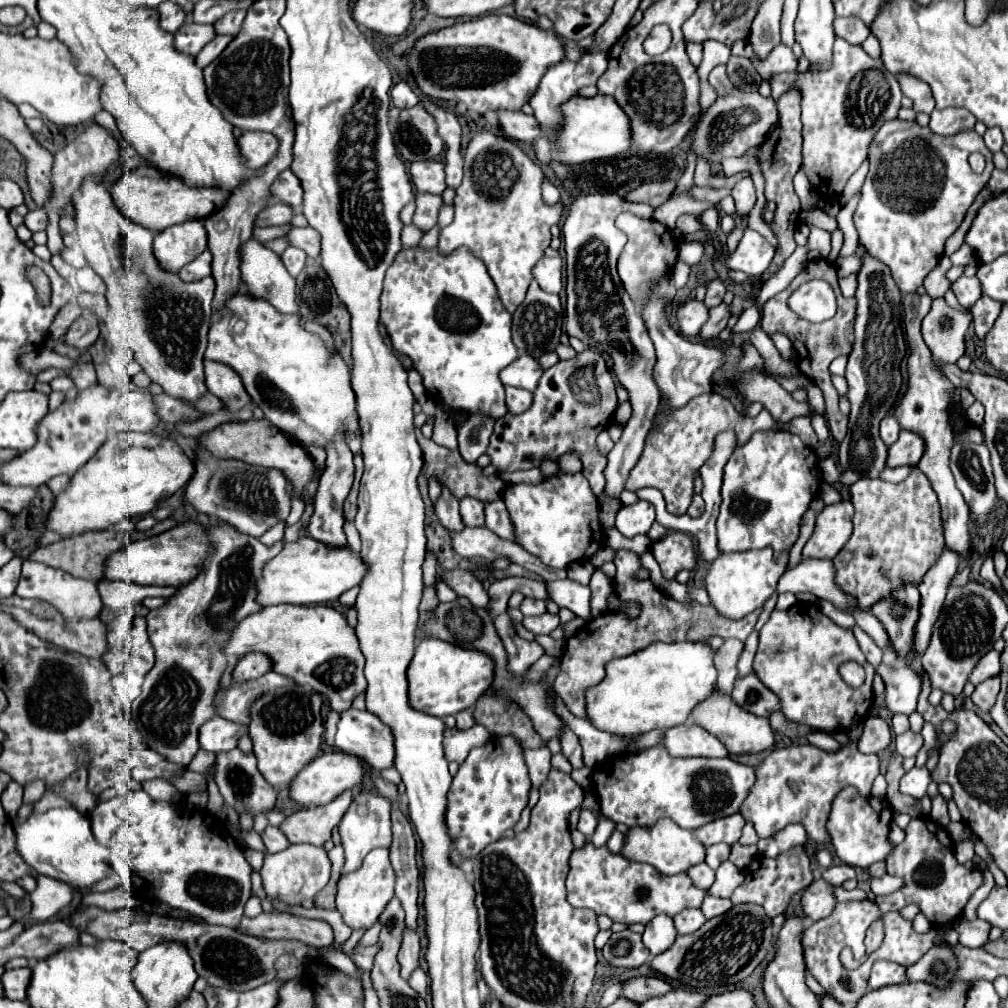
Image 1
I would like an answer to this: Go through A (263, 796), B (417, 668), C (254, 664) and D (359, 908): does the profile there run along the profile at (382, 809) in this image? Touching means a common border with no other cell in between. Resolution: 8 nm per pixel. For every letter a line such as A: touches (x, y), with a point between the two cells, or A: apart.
A: apart
B: apart
C: apart
D: touches (363, 858)

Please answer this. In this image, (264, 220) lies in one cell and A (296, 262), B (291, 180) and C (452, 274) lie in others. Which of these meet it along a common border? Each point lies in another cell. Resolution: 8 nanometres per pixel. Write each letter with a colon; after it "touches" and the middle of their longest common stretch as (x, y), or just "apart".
A: apart
B: touches (286, 203)
C: apart

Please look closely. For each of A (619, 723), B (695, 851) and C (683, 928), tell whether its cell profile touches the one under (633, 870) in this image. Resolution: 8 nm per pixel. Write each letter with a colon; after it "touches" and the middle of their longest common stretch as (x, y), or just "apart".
A: apart
B: touches (650, 864)
C: touches (686, 908)

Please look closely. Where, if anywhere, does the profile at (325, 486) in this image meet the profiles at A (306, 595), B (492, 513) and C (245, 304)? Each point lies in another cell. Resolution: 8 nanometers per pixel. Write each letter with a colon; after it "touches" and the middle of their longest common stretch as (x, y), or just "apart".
A: touches (324, 544)
B: apart
C: touches (334, 436)

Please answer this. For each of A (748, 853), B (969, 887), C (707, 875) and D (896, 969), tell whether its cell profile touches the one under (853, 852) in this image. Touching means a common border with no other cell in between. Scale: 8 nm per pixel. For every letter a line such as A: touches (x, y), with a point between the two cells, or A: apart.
A: apart
B: touches (890, 805)
C: apart
D: apart

